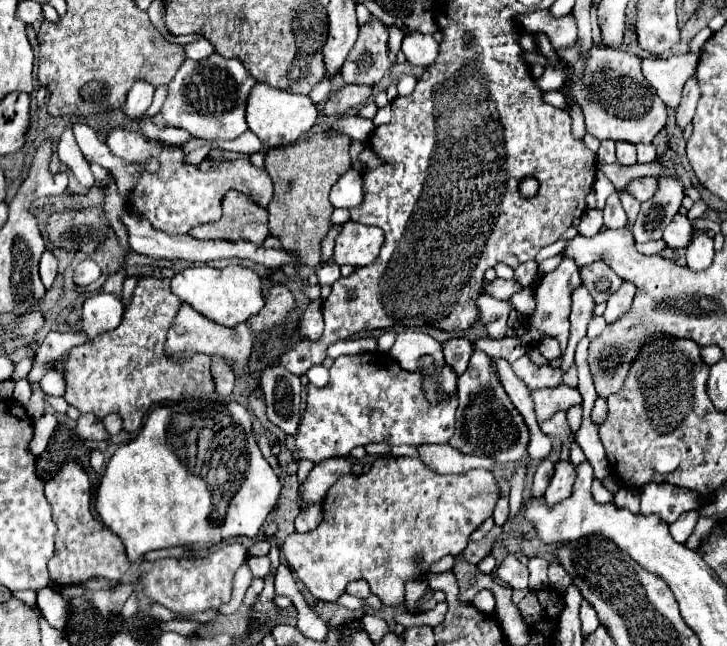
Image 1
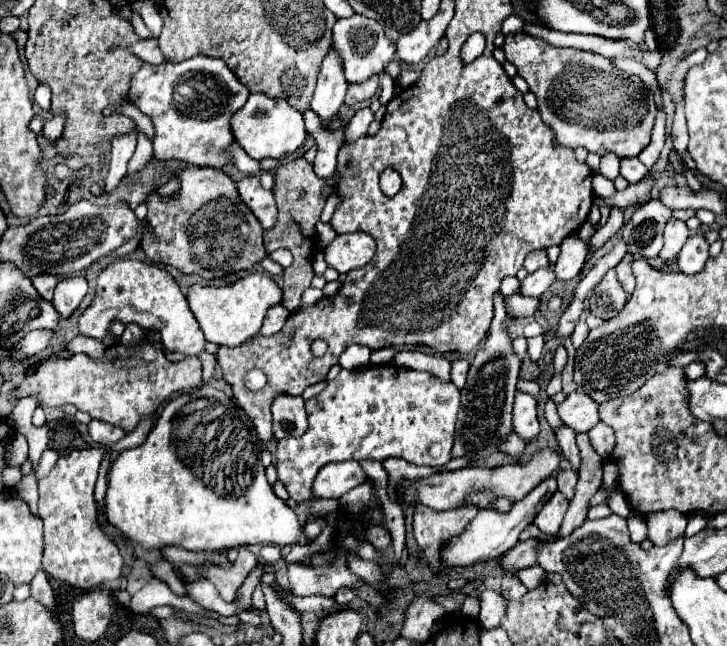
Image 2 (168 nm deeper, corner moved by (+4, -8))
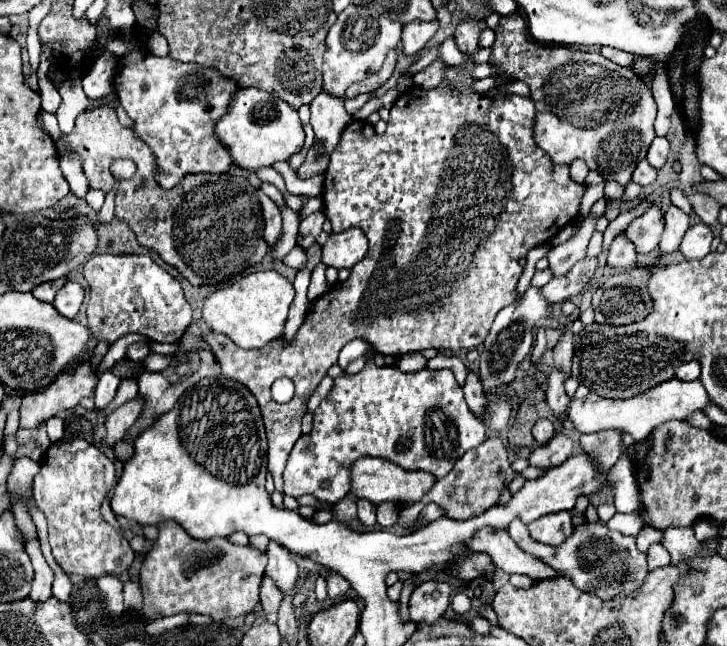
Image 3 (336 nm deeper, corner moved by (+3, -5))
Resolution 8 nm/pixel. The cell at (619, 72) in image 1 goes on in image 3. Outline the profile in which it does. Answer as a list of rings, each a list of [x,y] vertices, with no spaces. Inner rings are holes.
[[[512,13],[500,17],[498,27],[494,29],[496,41],[492,43],[492,55],[488,59],[490,65],[498,67],[498,77],[522,81],[530,89],[530,97],[536,105],[534,117],[534,143],[540,147],[552,163],[570,165],[574,159],[586,161],[590,171],[598,171],[606,181],[616,181],[626,185],[632,177],[636,165],[646,157],[648,147],[654,135],[654,119],[656,119],[656,101],[648,85],[626,67],[620,67],[600,53],[574,51],[564,45],[546,45],[530,39],[526,21],[520,13]]]

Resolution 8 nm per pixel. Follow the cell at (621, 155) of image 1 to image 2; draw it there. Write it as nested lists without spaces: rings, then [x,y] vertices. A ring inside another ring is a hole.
[[[621,158],[621,176],[627,182],[639,182],[643,174],[647,174],[647,168],[637,158]]]

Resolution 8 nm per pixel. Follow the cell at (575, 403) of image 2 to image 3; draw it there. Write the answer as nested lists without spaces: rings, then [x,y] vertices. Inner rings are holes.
[[[668,379],[656,387],[652,387],[646,393],[640,393],[636,397],[630,399],[606,399],[600,397],[596,393],[590,393],[584,399],[572,399],[568,409],[566,409],[566,417],[574,423],[574,427],[580,433],[596,433],[596,431],[604,431],[604,429],[620,429],[624,433],[630,433],[634,437],[634,441],[642,441],[644,437],[650,435],[650,431],[666,421],[672,419],[684,419],[688,417],[692,411],[702,409],[708,405],[708,395],[704,391],[704,385],[696,379],[696,381],[680,381],[680,379]]]

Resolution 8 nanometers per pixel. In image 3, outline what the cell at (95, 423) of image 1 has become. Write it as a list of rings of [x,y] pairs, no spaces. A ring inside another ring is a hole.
[[[138,395],[130,401],[126,401],[124,405],[120,405],[118,409],[114,409],[108,419],[106,419],[107,436],[104,443],[111,444],[122,440],[126,435],[126,431],[134,424],[134,421],[140,417],[144,407],[144,399]]]

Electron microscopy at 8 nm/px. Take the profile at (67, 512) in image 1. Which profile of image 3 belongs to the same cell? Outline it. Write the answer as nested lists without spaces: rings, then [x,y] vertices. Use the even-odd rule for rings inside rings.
[[[74,439],[52,443],[40,465],[40,473],[34,477],[34,501],[48,519],[50,545],[56,563],[66,573],[86,577],[124,573],[134,561],[134,551],[126,537],[100,513],[104,497],[116,483],[114,463],[96,445],[84,439]]]

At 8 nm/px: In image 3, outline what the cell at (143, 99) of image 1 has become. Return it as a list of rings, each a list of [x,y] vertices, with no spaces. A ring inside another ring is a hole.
[[[106,195],[106,203],[98,213],[98,221],[100,223],[110,223],[112,219],[114,219],[114,199],[112,199],[112,195]]]

